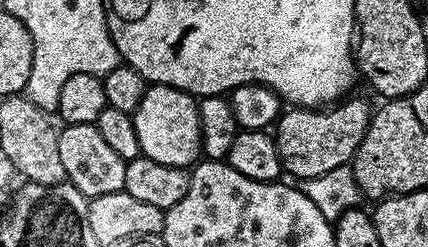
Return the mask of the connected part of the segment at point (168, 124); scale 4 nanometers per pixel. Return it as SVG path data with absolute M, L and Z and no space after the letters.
M151 84L145 90L145 98L141 98L141 106L137 106L133 115L143 155L153 158L153 162L190 169L200 159L201 130L196 97L173 86Z

